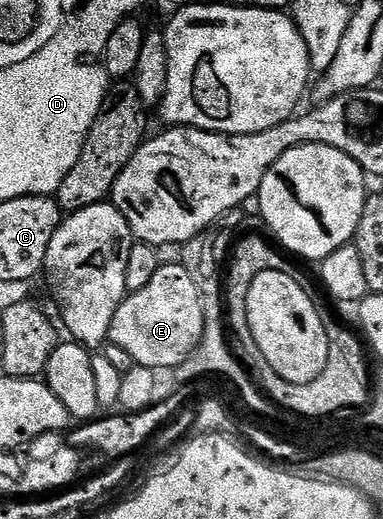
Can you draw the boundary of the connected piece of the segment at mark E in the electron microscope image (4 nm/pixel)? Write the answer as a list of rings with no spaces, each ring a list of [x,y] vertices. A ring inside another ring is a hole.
[[[182,263],[164,265],[156,270],[144,290],[129,293],[123,300],[112,318],[108,340],[120,350],[128,350],[137,367],[177,369],[198,347],[205,325],[202,293],[192,282],[192,274]]]

